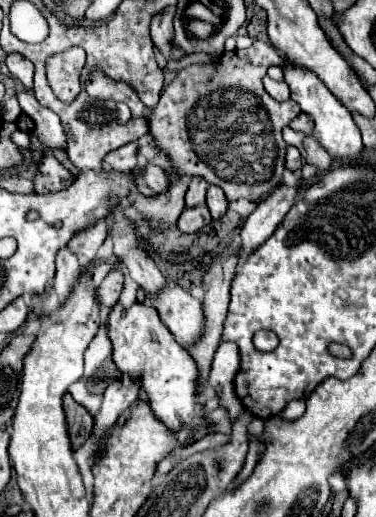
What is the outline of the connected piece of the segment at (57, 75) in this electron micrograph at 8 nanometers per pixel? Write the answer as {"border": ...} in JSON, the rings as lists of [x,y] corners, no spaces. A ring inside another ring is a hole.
{"border":[[[69,48],[48,58],[46,72],[48,82],[63,102],[73,102],[81,92],[81,70],[85,68],[85,50]]]}

